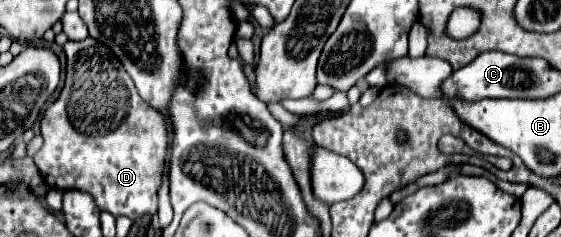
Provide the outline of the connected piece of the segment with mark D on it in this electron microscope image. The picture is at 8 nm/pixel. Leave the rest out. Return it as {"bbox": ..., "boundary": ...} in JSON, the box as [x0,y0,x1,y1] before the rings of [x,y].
{"bbox":[34,37,168,221],"boundary":[[[86,37],[82,41],[68,41],[64,45],[64,51],[68,57],[66,85],[40,121],[44,145],[34,155],[34,163],[40,169],[44,183],[58,191],[86,191],[94,197],[100,211],[108,211],[114,217],[124,215],[132,221],[144,215],[152,217],[158,207],[160,171],[168,153],[164,117],[146,101],[142,101],[120,59],[106,45],[98,43],[92,37]]]}

